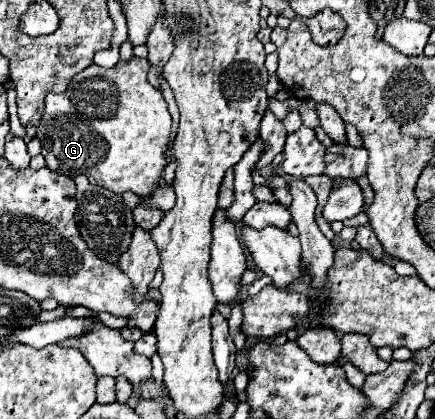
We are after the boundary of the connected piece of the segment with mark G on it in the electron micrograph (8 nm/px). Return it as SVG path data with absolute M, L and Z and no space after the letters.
M136 56L128 62L120 60L114 68L100 68L92 64L70 80L66 92L46 96L46 108L40 124L36 126L36 138L42 142L40 154L46 160L46 168L70 178L86 174L90 184L108 188L114 194L130 190L138 196L148 196L148 192L158 186L164 172L164 150L167 149L172 127L172 118L162 92L146 80L148 70L150 62Z

